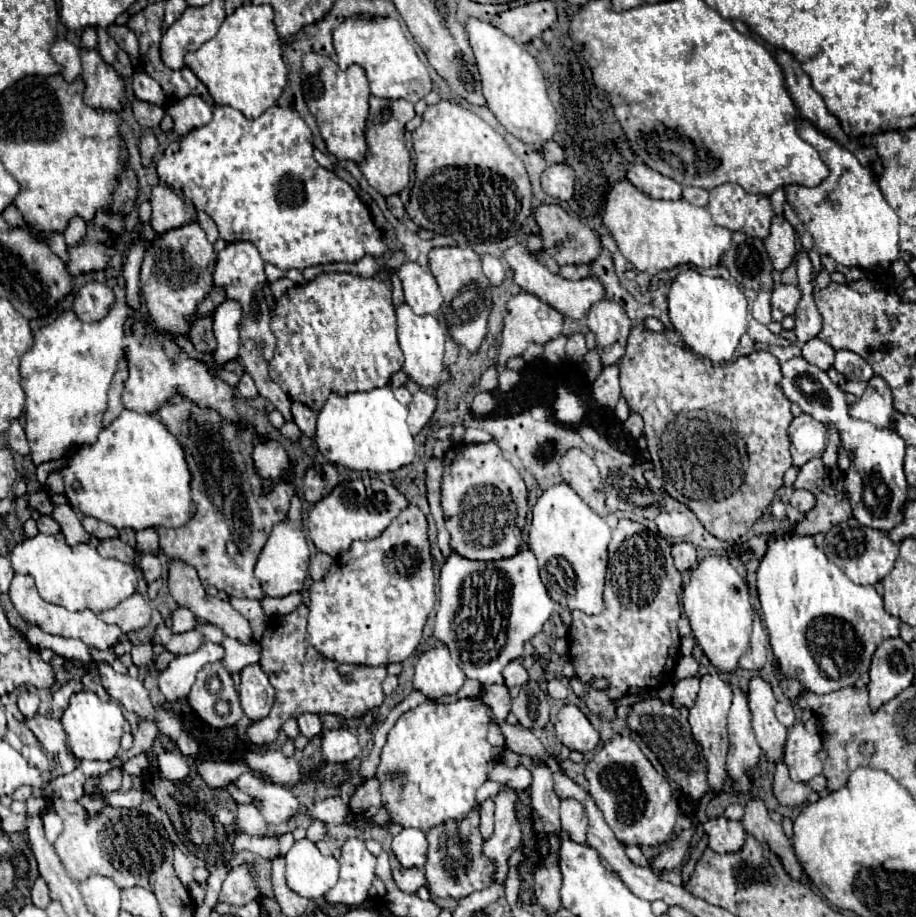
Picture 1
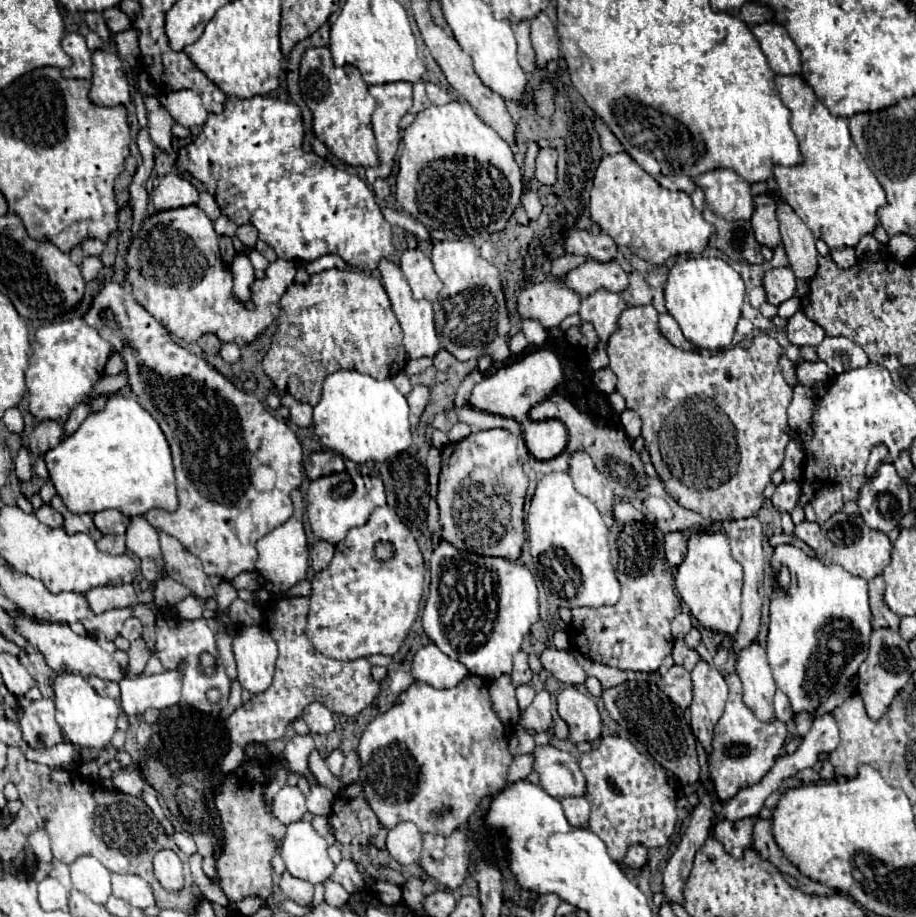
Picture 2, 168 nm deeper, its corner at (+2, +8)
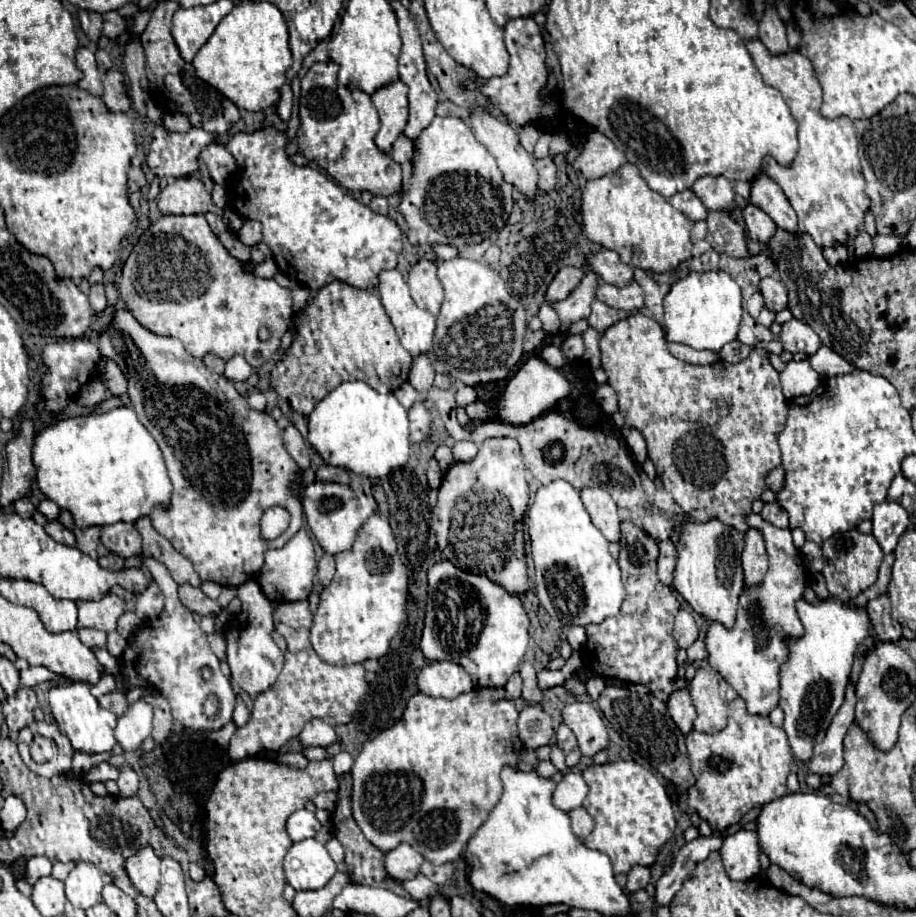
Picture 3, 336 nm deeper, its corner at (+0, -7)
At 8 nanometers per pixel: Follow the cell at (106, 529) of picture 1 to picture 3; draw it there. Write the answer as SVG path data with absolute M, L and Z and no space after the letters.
M115 523L115 525L105 525L101 543L111 551L117 553L119 557L133 557L141 553L141 535L135 529L135 537L131 535L131 525L127 523Z

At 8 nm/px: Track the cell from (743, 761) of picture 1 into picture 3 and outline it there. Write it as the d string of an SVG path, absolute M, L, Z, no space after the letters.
M739 697L729 703L727 727L715 735L691 731L687 735L687 751L697 779L687 791L689 805L709 821L713 831L735 825L755 805L783 797L787 791L787 775L793 765L787 733L767 717L749 715L745 701Z

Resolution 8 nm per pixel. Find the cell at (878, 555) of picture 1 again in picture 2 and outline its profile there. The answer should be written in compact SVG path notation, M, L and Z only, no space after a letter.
M835 512L823 526L821 526L821 546L819 558L825 564L839 564L849 574L859 576L863 580L871 580L883 572L883 568L891 560L891 542L887 534L871 530L861 516L849 516L843 512Z

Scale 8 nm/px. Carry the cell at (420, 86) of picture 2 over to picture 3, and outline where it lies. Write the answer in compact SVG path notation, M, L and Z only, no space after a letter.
M391 1L391 5L393 5L393 11L399 19L399 29L401 29L401 39L403 39L403 51L401 51L401 57L399 57L399 75L401 75L401 81L409 87L409 123L405 127L405 135L415 141L415 137L435 119L437 93L431 87L431 83L427 79L427 73L425 73L425 59L423 59L423 51L421 51L421 39L419 39L419 31L417 31L417 25L415 25L413 17L409 15L409 11L401 3Z

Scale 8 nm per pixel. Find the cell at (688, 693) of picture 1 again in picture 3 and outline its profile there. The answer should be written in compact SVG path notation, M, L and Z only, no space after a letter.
M687 687L675 689L667 699L667 713L677 723L677 727L687 735L693 729L695 719L695 707L691 703L691 695Z

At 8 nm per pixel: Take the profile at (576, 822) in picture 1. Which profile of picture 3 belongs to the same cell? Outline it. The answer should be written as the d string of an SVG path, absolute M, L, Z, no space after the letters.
M573 809L573 811L569 811L569 817L571 817L573 833L575 833L579 839L585 839L585 837L593 831L593 827L595 827L593 817L591 817L585 809Z

